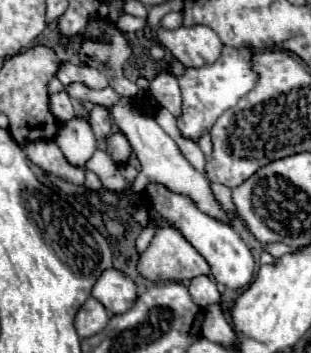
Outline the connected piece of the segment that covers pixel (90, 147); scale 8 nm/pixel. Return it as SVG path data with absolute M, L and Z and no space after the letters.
M73 117L71 121L67 121L63 129L59 129L59 137L55 137L55 143L63 151L65 159L79 169L85 169L87 161L99 147L89 123L83 117Z

